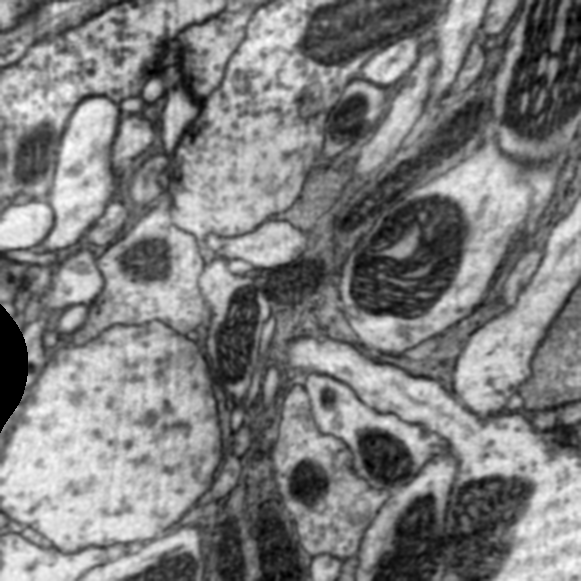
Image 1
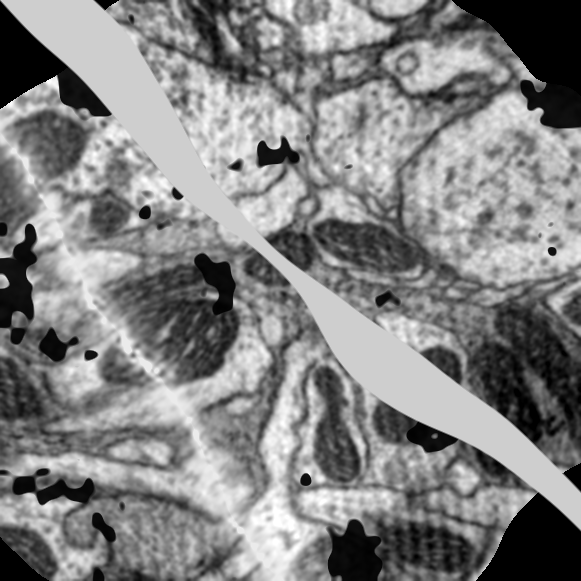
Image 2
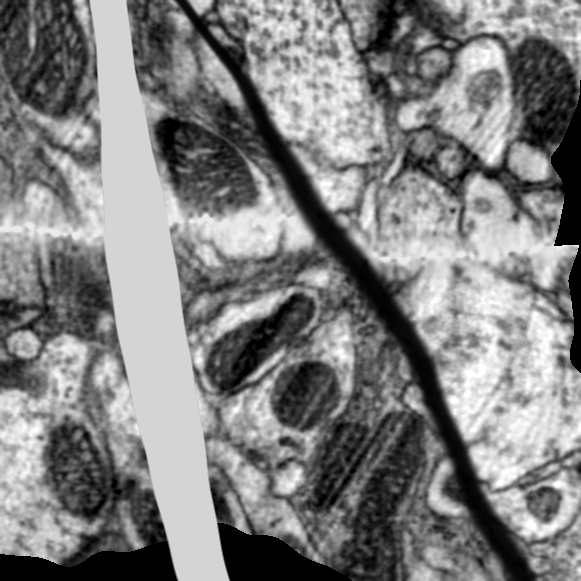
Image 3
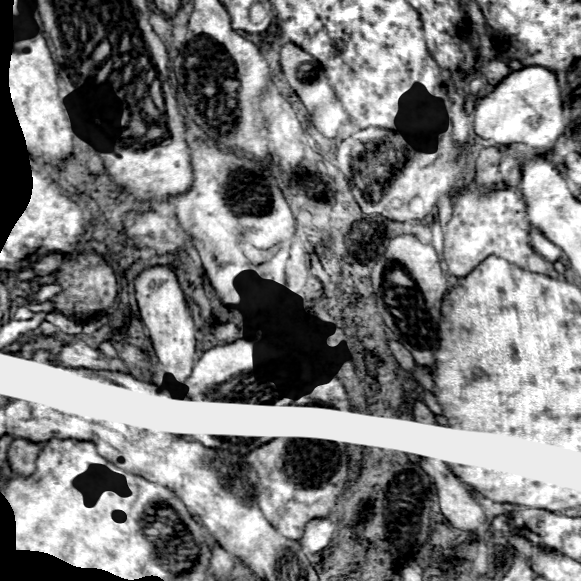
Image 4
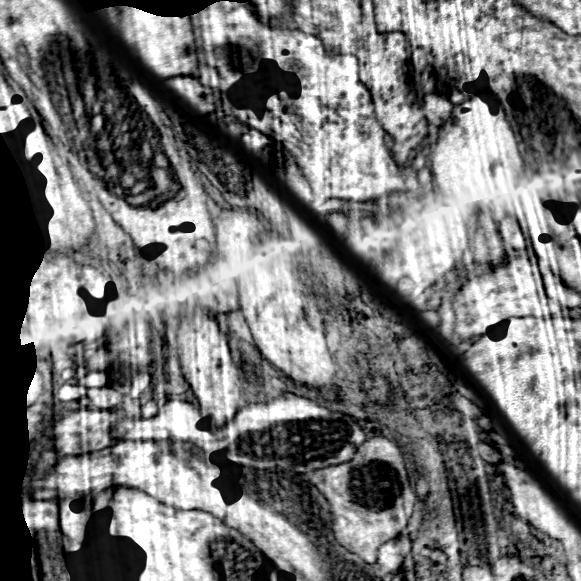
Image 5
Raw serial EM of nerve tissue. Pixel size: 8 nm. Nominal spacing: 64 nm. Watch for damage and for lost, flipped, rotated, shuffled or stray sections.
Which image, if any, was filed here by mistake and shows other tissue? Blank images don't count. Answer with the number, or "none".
none

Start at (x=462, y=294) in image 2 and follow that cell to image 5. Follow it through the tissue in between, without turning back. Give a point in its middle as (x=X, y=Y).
(x=490, y=453)

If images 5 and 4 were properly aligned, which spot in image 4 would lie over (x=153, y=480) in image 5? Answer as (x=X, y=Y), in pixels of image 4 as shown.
(x=101, y=441)

